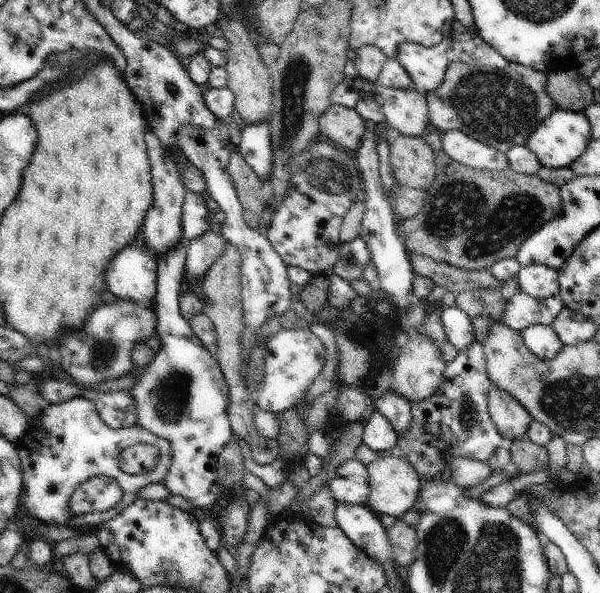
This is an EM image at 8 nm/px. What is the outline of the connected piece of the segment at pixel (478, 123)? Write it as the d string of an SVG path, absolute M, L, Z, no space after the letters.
M452 63L441 87L425 94L428 122L442 134L456 129L506 154L511 148L526 145L535 130L556 109L546 92L547 78L547 73L516 63L510 63L502 70Z

